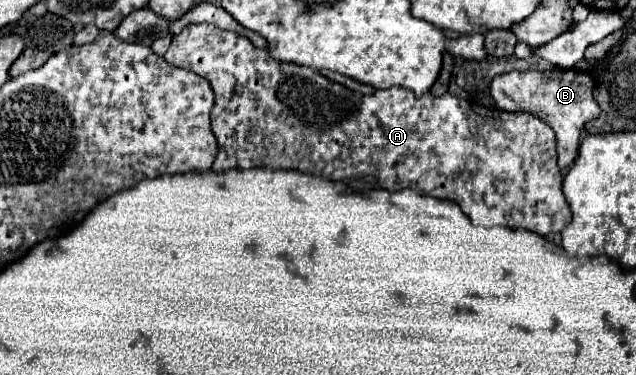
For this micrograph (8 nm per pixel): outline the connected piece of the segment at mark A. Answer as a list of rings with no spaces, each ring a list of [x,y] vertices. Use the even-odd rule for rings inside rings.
[[[212,23],[190,25],[188,29],[184,29],[180,35],[176,35],[172,39],[172,45],[164,57],[176,67],[182,67],[186,71],[194,71],[194,73],[202,75],[204,79],[210,81],[210,85],[214,89],[216,103],[212,109],[212,133],[216,135],[216,141],[218,141],[218,155],[212,165],[214,171],[226,171],[226,169],[234,169],[234,167],[250,169],[250,167],[268,167],[270,165],[272,169],[294,169],[294,171],[304,171],[304,173],[312,173],[312,175],[322,175],[332,181],[374,175],[374,177],[378,177],[380,185],[388,191],[402,191],[406,187],[418,187],[418,191],[422,195],[432,195],[436,199],[448,199],[448,201],[458,203],[462,213],[472,221],[472,225],[482,225],[482,227],[504,225],[510,229],[522,227],[522,229],[534,231],[542,237],[548,237],[550,233],[560,233],[572,221],[572,211],[570,211],[570,207],[564,199],[564,193],[562,193],[562,173],[556,163],[556,137],[554,137],[552,129],[544,121],[540,121],[536,115],[506,113],[506,111],[496,109],[484,117],[476,111],[476,105],[472,105],[466,99],[454,97],[450,93],[444,93],[440,97],[432,97],[430,93],[424,93],[422,97],[416,97],[410,89],[404,89],[404,87],[390,87],[386,91],[376,91],[374,95],[362,95],[362,93],[346,89],[340,83],[334,83],[334,81],[322,77],[314,69],[276,61],[268,55],[266,49],[254,47],[244,35],[220,29]]]

